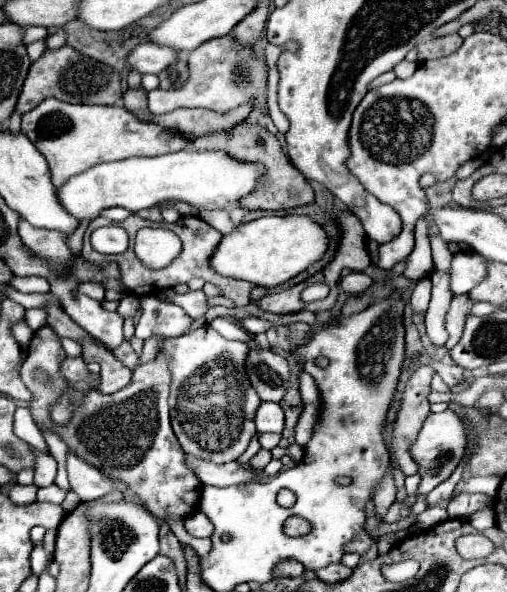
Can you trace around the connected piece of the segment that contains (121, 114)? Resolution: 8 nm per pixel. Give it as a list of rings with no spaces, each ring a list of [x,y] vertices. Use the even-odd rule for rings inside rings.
[[[54,97],[44,99],[40,105],[36,105],[32,111],[22,115],[22,133],[32,139],[36,149],[46,157],[50,173],[52,173],[52,183],[58,187],[66,183],[68,177],[86,171],[88,167],[96,163],[106,163],[106,161],[122,161],[128,157],[156,157],[172,151],[180,151],[188,145],[184,137],[178,133],[168,133],[166,129],[154,125],[154,123],[144,123],[138,121],[130,111],[122,107],[104,107],[104,105],[72,105]]]

